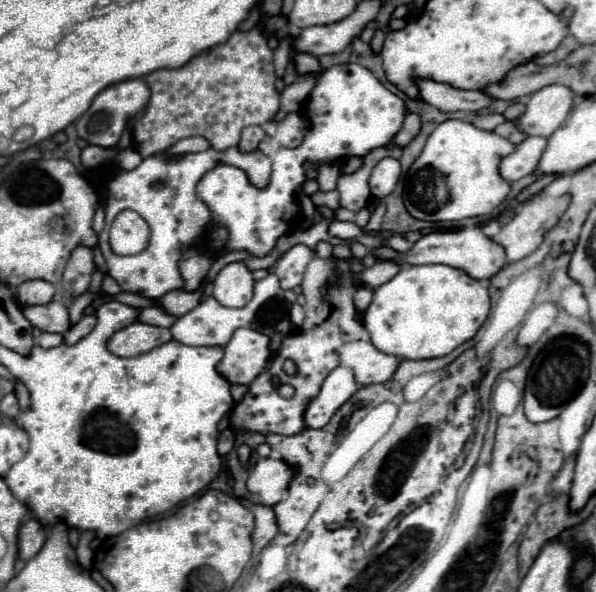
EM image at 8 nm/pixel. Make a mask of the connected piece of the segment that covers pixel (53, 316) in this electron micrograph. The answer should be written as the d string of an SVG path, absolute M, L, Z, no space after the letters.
M52 300L50 304L44 304L44 306L22 308L22 314L26 316L26 320L30 320L32 326L40 328L42 332L64 334L70 328L68 308L58 300Z

